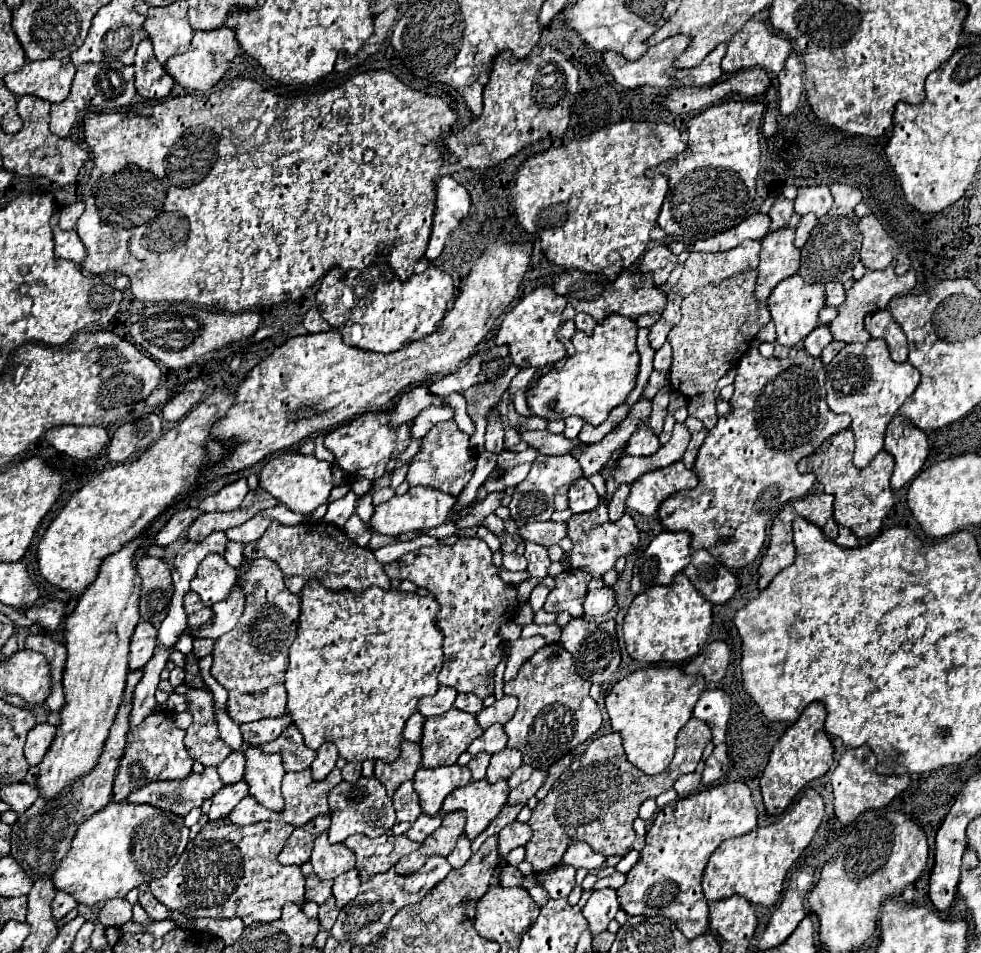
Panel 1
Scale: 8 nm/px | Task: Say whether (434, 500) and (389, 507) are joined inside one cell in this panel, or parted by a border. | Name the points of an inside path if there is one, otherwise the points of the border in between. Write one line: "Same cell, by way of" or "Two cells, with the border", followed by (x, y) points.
Same cell, by way of (412, 506)

